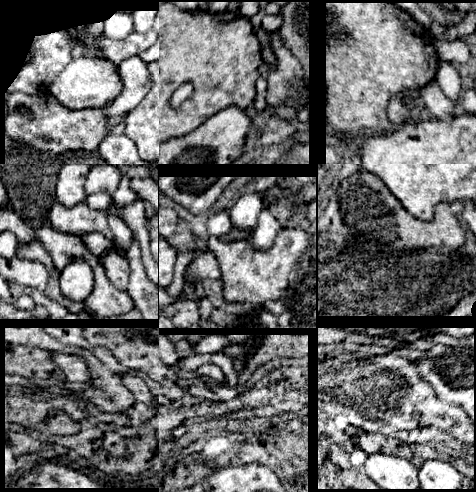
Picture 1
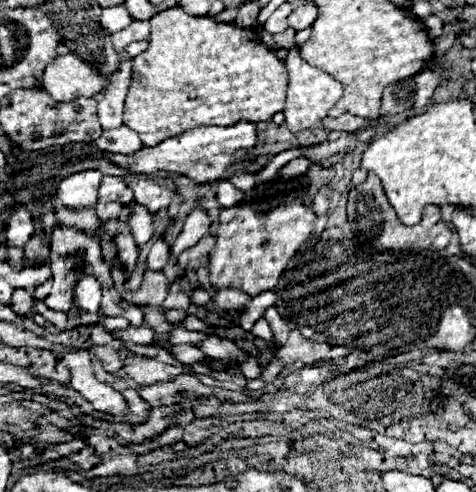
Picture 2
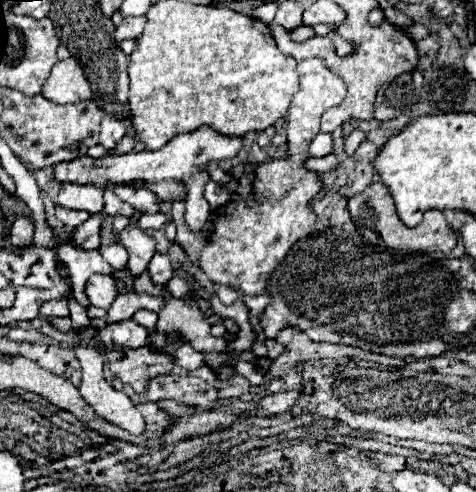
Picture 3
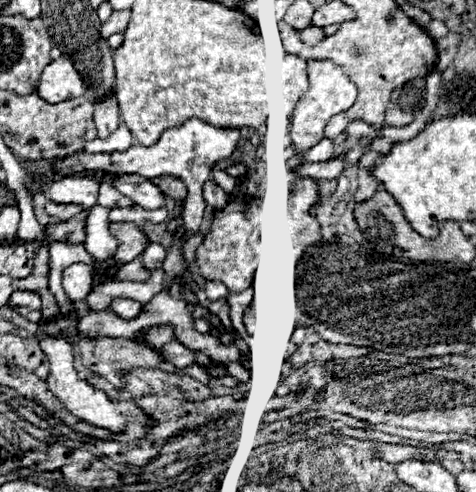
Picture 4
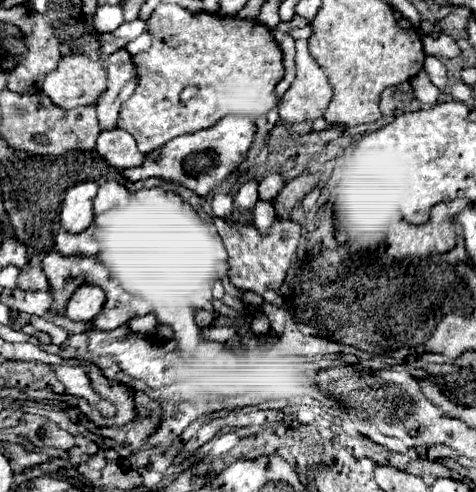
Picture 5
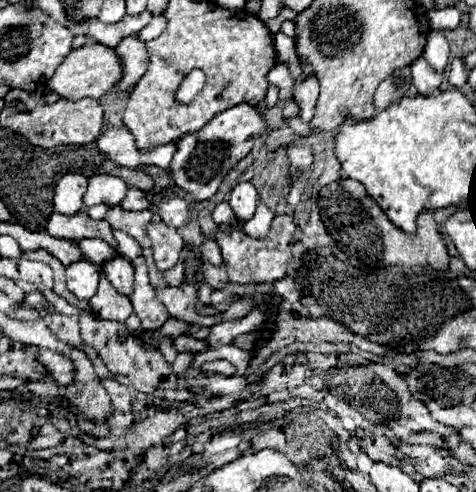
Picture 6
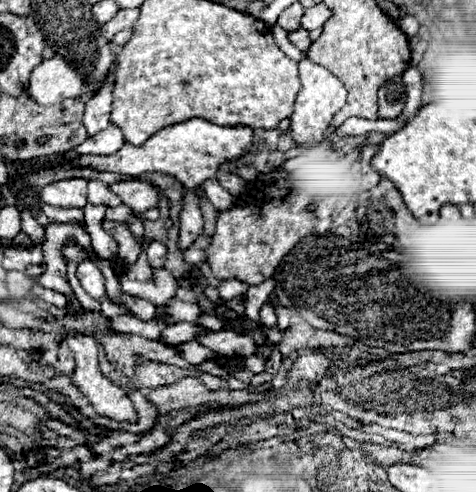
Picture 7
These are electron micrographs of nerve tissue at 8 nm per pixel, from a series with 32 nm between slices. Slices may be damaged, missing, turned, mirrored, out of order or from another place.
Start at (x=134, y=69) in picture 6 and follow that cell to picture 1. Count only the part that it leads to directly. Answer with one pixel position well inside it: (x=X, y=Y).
(x=135, y=79)

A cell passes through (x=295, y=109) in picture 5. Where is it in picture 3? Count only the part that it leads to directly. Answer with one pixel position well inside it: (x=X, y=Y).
(x=270, y=213)

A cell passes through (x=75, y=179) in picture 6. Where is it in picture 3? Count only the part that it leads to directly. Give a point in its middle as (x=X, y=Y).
(x=89, y=198)

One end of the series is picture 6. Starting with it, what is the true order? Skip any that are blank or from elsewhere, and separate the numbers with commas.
6, 1, 5, 2, 7, 4, 3

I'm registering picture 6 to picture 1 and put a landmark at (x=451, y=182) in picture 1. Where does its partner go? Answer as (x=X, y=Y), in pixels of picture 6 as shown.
(x=436, y=187)

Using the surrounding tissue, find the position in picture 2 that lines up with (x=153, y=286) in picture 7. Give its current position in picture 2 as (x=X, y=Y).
(x=147, y=293)

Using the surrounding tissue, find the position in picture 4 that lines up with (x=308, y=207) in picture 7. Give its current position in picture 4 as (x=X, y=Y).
(x=305, y=211)

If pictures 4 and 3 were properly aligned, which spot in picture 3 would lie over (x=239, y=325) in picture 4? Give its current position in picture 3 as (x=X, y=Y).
(x=256, y=327)

